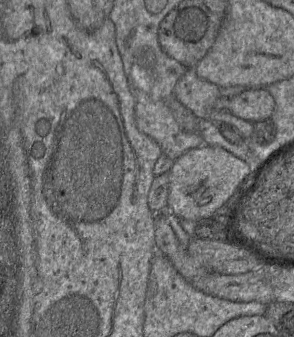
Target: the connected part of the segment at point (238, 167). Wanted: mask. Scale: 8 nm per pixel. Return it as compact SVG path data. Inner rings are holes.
M204 144L201 147L191 149L174 160L174 164L169 171L168 209L179 219L200 221L212 218L216 210L229 200L243 180L249 175L248 179L253 176L256 170L255 167L252 170L245 161L220 147Z

